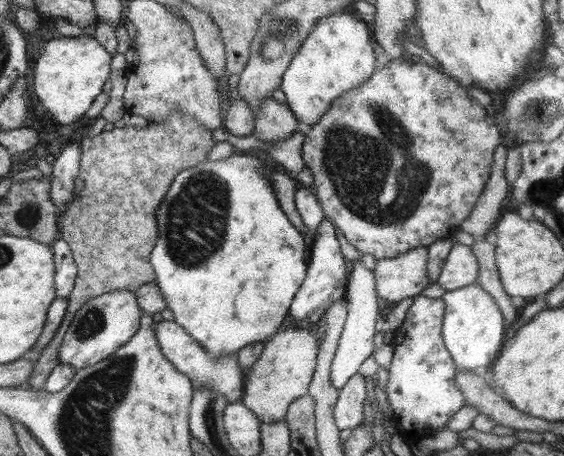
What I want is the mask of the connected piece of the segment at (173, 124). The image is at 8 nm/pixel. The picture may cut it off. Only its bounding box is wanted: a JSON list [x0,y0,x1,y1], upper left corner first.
[25,109,215,390]

